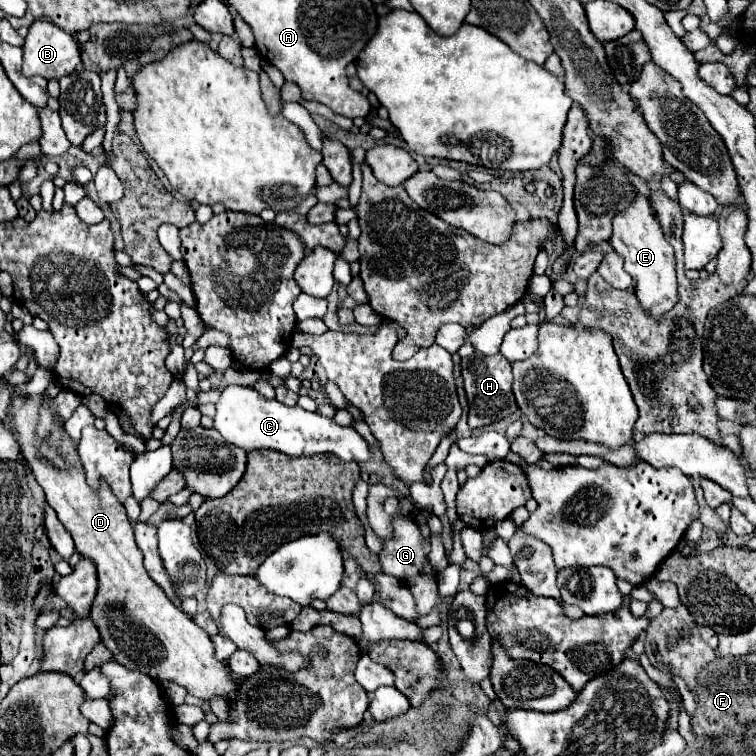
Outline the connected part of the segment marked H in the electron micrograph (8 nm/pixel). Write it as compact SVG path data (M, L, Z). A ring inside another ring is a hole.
M474 353L470 357L470 363L462 369L462 375L464 375L466 393L468 393L468 405L470 405L468 425L472 429L496 423L496 421L512 415L518 409L514 393L512 393L510 361L502 353L496 353L496 355L482 355L482 353L478 355L478 353Z

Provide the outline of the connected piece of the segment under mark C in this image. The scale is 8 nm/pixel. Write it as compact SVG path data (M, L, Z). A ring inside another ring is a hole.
M228 385L220 393L220 399L216 401L214 429L220 431L220 435L228 443L242 447L246 451L272 449L286 453L290 457L332 453L344 461L358 461L358 463L370 459L368 443L352 427L340 427L332 419L322 417L318 411L310 413L298 405L288 407L276 399L266 399L252 387Z

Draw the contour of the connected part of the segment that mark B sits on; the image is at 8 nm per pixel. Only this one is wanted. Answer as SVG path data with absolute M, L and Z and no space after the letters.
M38 19L30 25L30 31L26 35L24 43L24 63L22 63L22 75L34 77L40 75L44 79L60 79L64 75L70 75L80 65L80 47L72 35L62 31L60 27L48 23L48 19Z

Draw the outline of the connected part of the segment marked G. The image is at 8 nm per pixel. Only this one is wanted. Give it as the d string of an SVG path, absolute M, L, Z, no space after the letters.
M388 497L384 501L384 511L392 517L392 523L394 523L394 537L392 539L382 539L384 543L384 551L380 553L380 563L382 563L382 569L384 573L388 575L394 575L402 581L408 583L416 603L418 603L418 613L420 617L424 617L426 613L430 613L434 607L440 609L440 613L444 613L448 607L450 607L450 597L442 599L438 597L438 587L436 587L436 577L434 577L434 569L428 561L428 553L430 553L430 541L422 537L418 525L414 523L414 519L402 519L402 517L396 517L396 511L398 511L398 499L396 497Z

